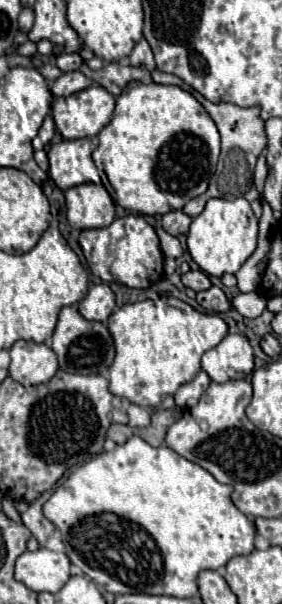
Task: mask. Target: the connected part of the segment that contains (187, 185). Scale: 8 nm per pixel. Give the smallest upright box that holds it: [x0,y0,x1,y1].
[92,81,219,218]

